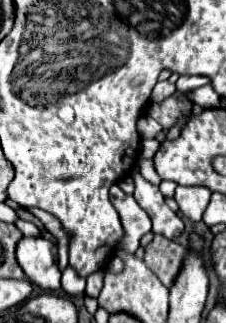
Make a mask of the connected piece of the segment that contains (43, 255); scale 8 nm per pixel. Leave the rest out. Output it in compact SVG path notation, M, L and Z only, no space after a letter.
M23 237L17 249L17 261L27 279L41 289L61 289L61 269L57 263L57 247L49 239Z

